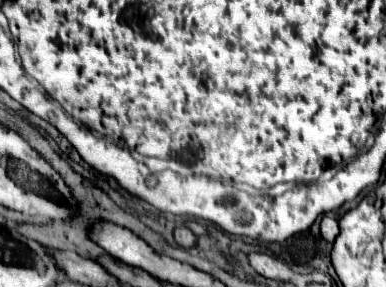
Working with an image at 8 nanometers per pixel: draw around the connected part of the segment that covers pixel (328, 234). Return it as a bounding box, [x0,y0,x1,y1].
[321,217,339,241]

